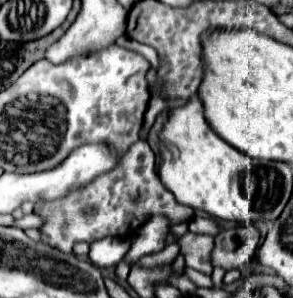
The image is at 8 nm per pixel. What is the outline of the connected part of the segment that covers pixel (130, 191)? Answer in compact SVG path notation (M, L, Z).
M144 140L132 144L126 158L122 158L114 170L88 184L86 190L78 190L78 194L48 202L46 206L34 206L34 212L46 220L42 226L42 242L62 252L72 252L76 242L96 242L106 236L130 236L155 215L170 216L174 224L188 222L194 216L194 210L178 204L174 194L154 174L154 152Z

